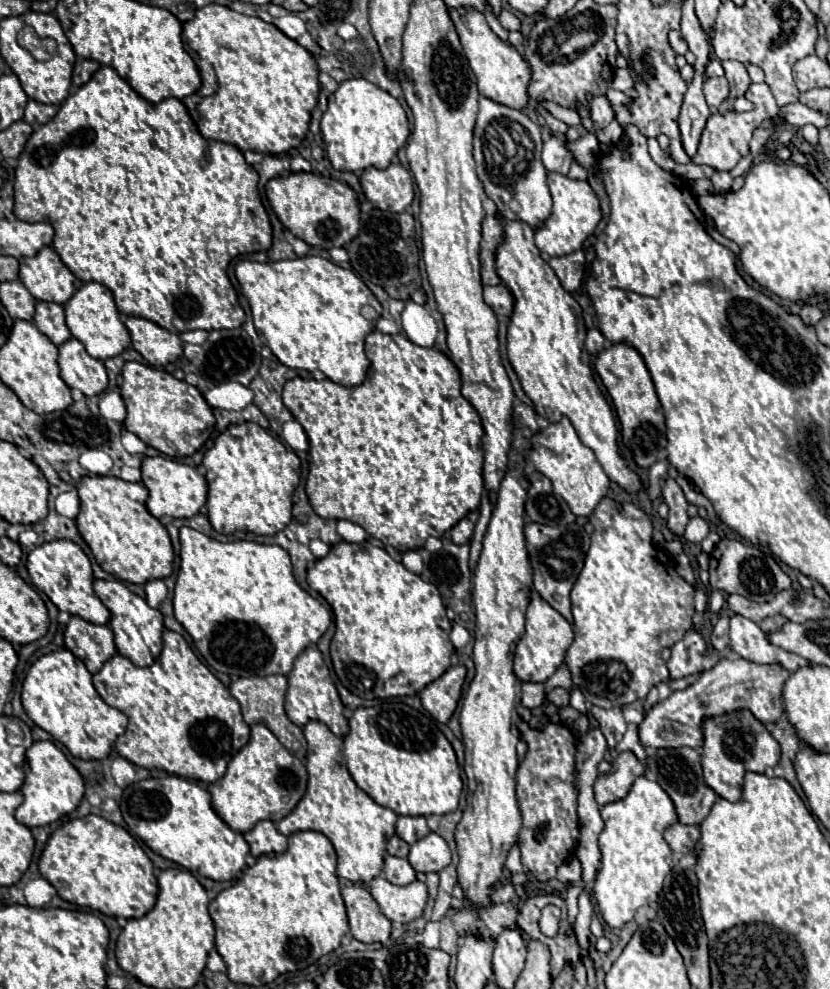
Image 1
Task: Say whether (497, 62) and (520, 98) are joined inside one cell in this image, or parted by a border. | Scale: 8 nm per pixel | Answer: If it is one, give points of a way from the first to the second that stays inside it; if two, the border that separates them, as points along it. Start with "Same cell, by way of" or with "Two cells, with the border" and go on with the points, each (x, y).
Same cell, by way of (507, 80)

